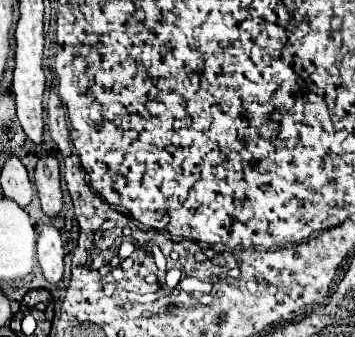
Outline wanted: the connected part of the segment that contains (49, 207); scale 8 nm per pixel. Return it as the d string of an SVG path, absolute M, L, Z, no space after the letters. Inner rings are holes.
M42 153L34 171L34 185L46 215L54 217L62 209L62 189L60 189L60 169L52 153Z

